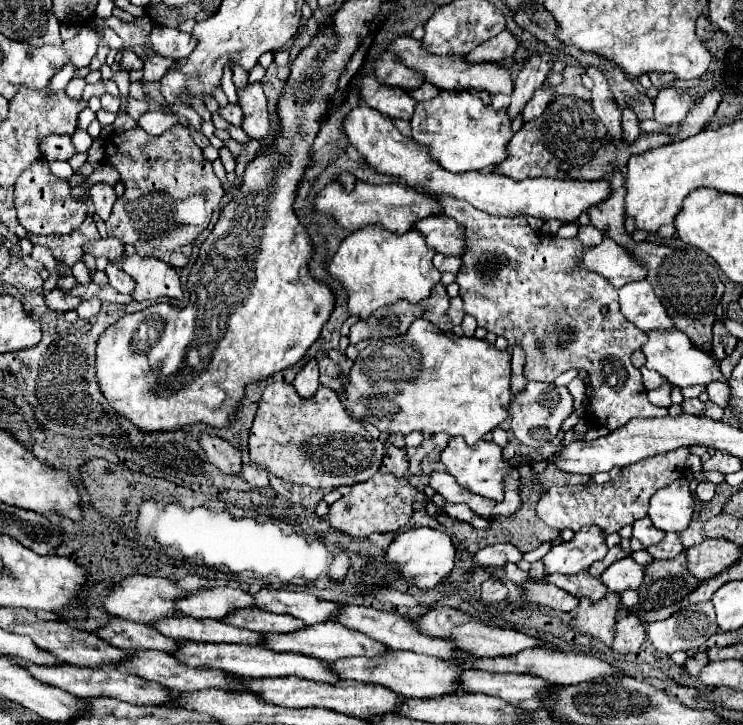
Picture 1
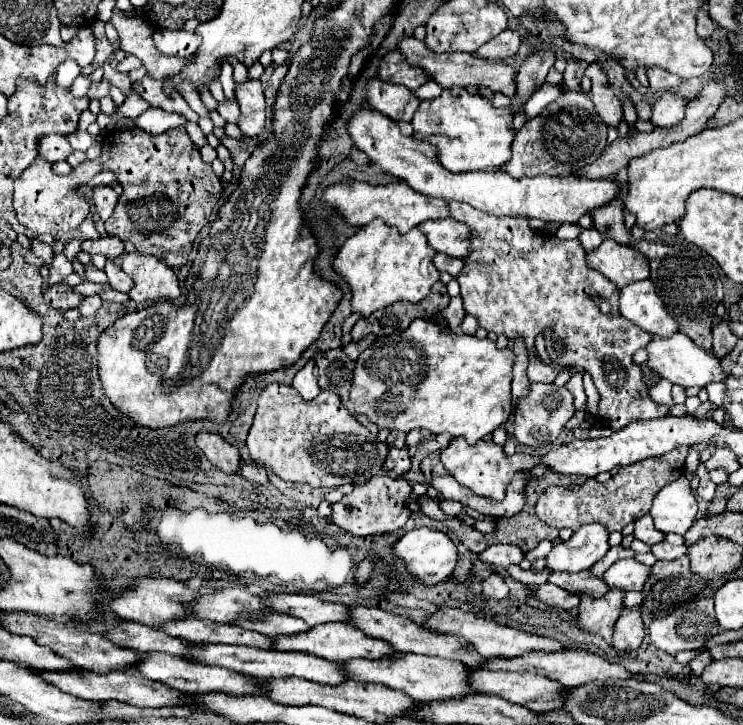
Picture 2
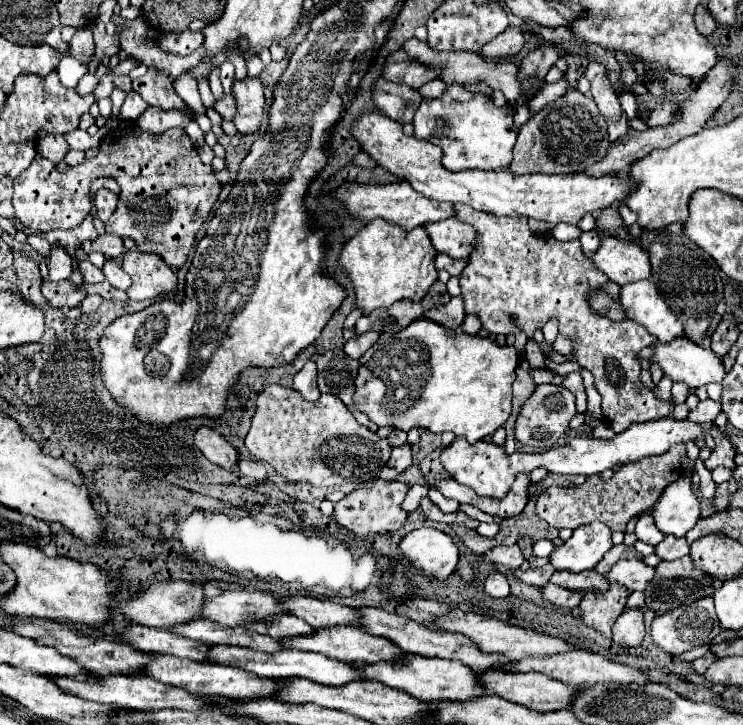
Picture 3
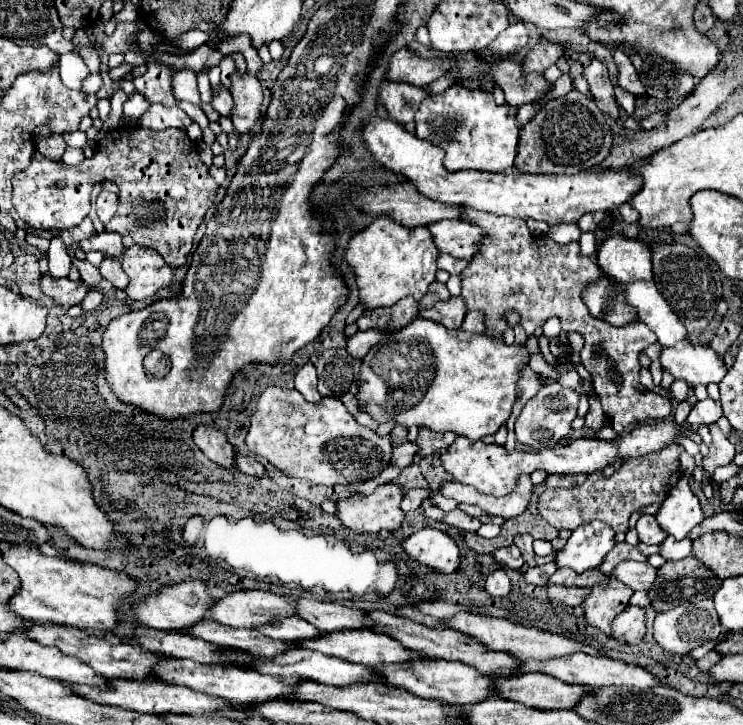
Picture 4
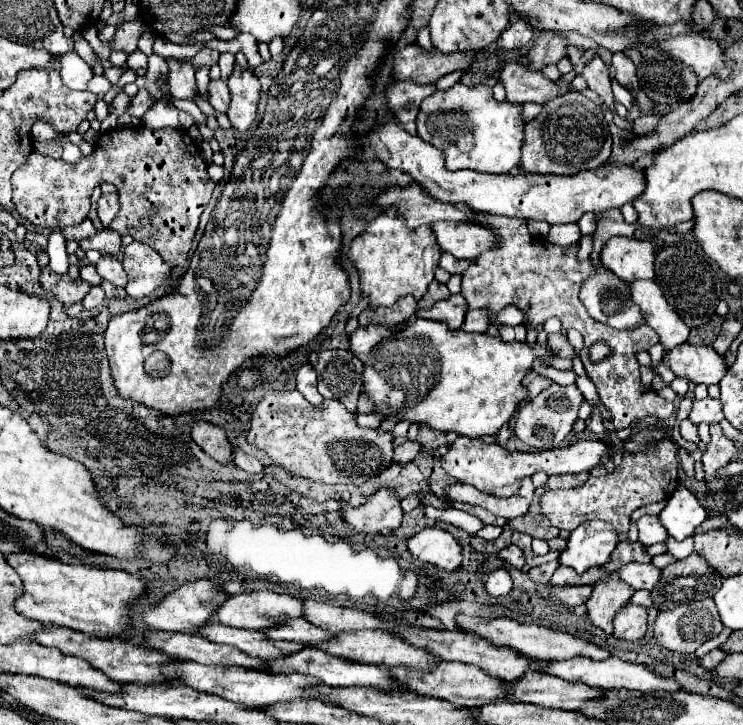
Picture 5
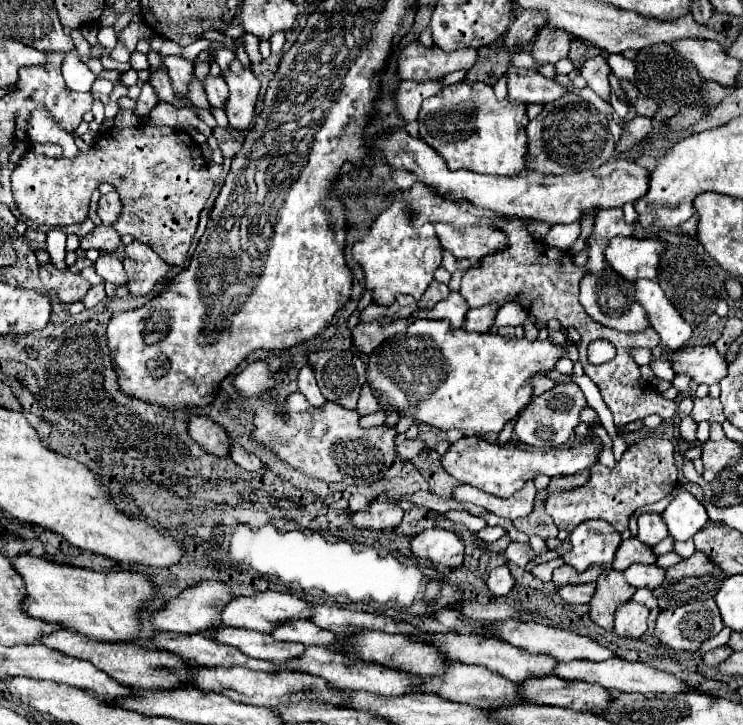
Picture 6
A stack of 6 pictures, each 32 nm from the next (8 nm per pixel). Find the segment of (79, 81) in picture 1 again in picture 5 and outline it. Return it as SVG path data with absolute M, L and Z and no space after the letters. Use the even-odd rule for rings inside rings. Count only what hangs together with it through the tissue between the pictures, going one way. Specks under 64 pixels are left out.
M94 76L94 78L90 80L90 84L88 84L88 90L94 92L94 94L100 94L100 92L106 94L110 88L112 88L112 84L110 84L104 76Z

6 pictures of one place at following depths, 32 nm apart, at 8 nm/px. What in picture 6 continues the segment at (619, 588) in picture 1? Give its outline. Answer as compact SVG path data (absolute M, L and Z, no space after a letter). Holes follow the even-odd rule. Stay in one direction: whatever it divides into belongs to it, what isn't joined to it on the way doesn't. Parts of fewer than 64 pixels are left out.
M632 564L630 568L624 570L624 578L628 584L636 588L648 588L654 590L666 580L666 570L660 566L642 566L642 564Z

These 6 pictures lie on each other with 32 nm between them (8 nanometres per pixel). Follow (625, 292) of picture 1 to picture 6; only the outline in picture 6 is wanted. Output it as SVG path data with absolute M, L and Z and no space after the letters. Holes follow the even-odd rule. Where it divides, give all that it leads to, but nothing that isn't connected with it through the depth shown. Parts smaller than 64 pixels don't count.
M636 280L636 300L644 306L652 328L660 334L660 344L678 350L694 332L694 324L688 324L674 304L666 298L664 290L654 280Z

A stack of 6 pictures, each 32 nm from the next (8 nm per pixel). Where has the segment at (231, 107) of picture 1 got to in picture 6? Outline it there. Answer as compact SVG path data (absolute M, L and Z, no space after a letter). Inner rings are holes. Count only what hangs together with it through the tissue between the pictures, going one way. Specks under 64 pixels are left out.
M208 74L206 80L204 80L204 90L206 90L206 94L208 94L210 106L224 108L224 98L228 96L228 86L224 84L222 78Z

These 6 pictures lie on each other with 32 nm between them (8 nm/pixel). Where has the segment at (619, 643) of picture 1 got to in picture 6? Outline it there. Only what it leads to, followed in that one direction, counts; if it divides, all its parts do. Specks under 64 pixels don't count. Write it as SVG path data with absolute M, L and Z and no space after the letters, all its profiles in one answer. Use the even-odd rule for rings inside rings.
M628 600L620 604L616 610L616 622L614 630L618 636L630 636L640 638L646 632L646 620L648 620L648 608L642 604L636 604L634 600Z

